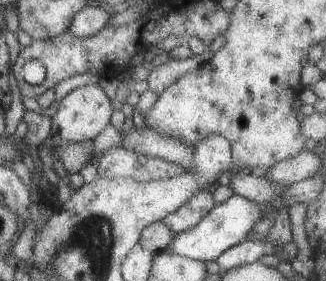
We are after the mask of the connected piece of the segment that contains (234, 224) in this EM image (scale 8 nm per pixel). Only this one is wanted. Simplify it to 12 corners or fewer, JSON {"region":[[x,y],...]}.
{"region":[[232,194],[163,250],[214,261],[268,209]]}

